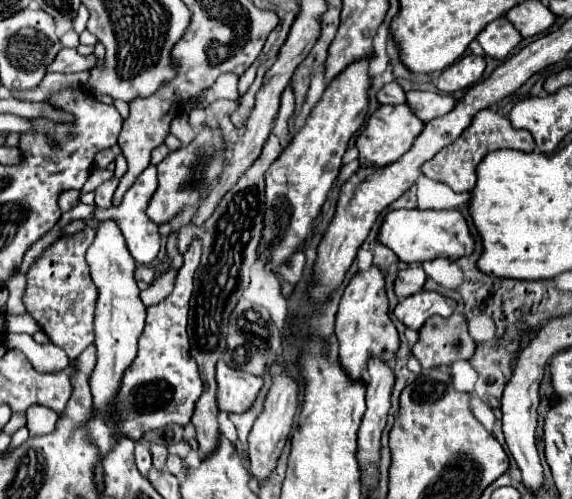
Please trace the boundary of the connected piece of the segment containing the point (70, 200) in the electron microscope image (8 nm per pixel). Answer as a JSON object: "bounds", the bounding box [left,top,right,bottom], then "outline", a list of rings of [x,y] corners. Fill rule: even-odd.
{"bounds":[60,191,80,211],"outline":[[[64,191],[62,195],[60,195],[60,209],[62,211],[70,211],[72,207],[76,207],[78,205],[78,201],[80,201],[80,191]]]}

